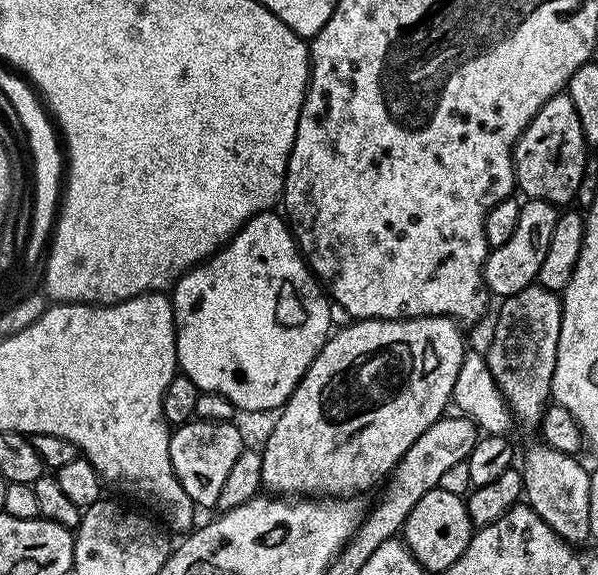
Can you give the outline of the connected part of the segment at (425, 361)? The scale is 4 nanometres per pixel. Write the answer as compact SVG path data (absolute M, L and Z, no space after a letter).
M361 318L346 324L340 330L338 327L319 349L293 396L278 411L279 419L267 443L261 446L263 486L271 489L268 491L272 495L333 498L362 495L362 490L378 487L405 452L417 444L417 438L444 417L452 405L453 384L457 384L457 372L461 372L465 353L463 334L459 331L462 329L454 318Z

